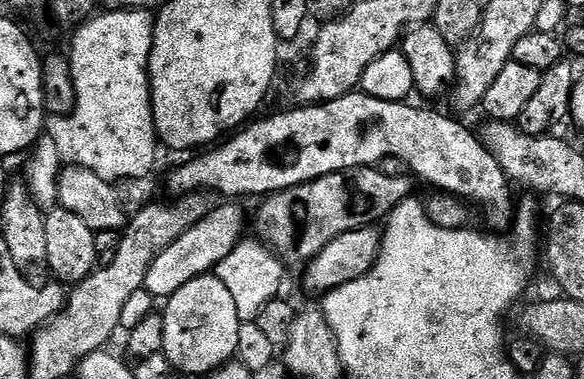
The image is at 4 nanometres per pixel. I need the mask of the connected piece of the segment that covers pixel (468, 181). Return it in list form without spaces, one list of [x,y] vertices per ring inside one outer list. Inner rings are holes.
[[[354,92],[330,102],[297,104],[294,105],[294,110],[285,110],[282,114],[271,115],[270,118],[258,117],[244,128],[238,129],[228,140],[193,156],[198,158],[175,167],[169,174],[169,190],[173,193],[170,195],[212,192],[214,195],[226,194],[224,197],[229,200],[244,200],[243,198],[253,198],[256,194],[278,194],[281,190],[290,190],[340,170],[376,166],[384,157],[401,157],[418,179],[421,177],[430,182],[438,191],[456,194],[470,204],[478,202],[485,206],[485,214],[493,225],[490,227],[508,227],[515,214],[515,197],[509,191],[511,183],[508,176],[503,168],[499,168],[499,160],[491,156],[491,152],[474,131],[472,134],[463,123],[456,122],[461,120],[456,117],[448,118],[437,110],[420,110],[417,106],[409,105],[408,101],[388,102],[364,92]]]

